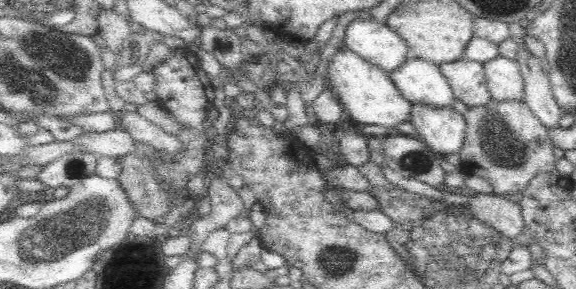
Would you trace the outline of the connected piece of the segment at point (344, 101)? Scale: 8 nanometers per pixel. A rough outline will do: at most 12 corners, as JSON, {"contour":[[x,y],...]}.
{"contour":[[350,49],[327,83],[358,126],[395,131],[413,103],[390,75]]}

